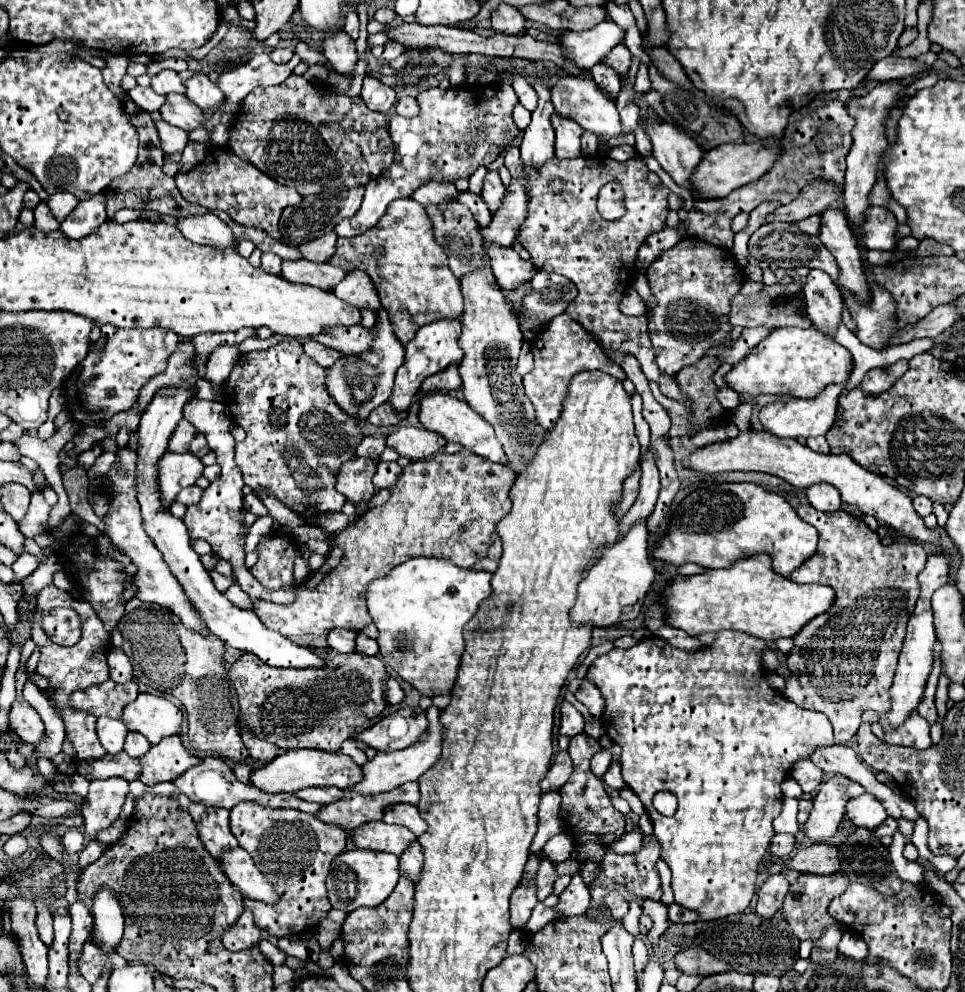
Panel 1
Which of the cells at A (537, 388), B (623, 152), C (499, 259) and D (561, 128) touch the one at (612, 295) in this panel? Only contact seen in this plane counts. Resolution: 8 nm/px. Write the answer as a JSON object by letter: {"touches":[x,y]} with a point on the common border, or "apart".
{"A":{"touches":[586,330]},"B":{"touches":[618,160]},"C":{"touches":[533,265]},"D":{"touches":[567,158]}}

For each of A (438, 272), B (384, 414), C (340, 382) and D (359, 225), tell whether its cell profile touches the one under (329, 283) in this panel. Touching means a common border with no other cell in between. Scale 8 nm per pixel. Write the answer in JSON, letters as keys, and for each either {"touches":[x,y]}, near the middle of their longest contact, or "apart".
{"A":{"touches":[337,265]},"B":"apart","C":"apart","D":"apart"}

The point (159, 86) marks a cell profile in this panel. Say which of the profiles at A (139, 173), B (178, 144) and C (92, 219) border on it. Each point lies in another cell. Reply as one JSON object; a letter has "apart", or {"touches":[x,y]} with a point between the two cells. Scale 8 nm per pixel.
{"A":"apart","B":"apart","C":"apart"}

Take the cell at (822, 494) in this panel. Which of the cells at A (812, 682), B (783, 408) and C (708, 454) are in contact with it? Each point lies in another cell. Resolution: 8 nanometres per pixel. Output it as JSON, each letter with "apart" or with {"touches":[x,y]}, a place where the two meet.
{"A":{"touches":[823,511]},"B":"apart","C":{"touches":[830,485]}}

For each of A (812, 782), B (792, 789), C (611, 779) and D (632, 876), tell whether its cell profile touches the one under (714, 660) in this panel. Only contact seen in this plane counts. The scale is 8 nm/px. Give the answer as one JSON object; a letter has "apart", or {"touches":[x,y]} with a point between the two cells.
{"A":{"touches":[796,763]},"B":{"touches":[780,785]},"C":{"touches":[621,772]},"D":{"touches":[658,843]}}

